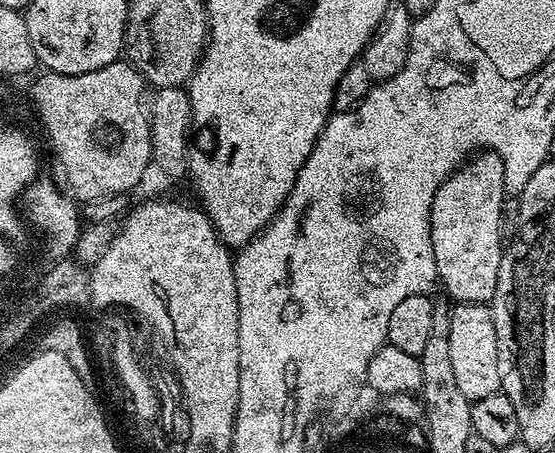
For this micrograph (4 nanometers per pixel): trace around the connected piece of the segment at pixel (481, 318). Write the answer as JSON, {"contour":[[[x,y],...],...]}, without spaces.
{"contour":[[[464,302],[449,311],[448,349],[452,355],[452,369],[460,392],[470,403],[484,400],[502,389],[502,360],[496,340],[496,324],[492,320],[489,305],[481,302]]]}

